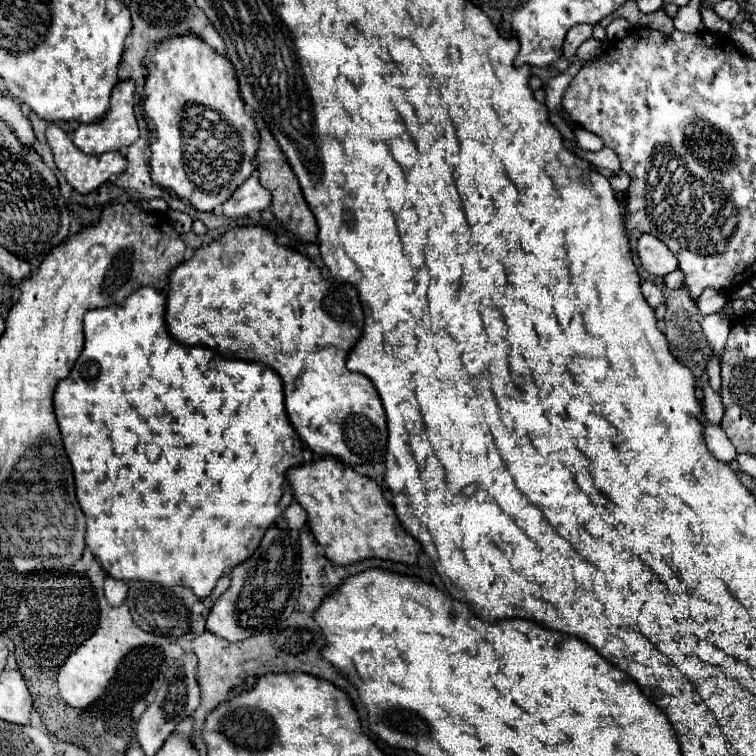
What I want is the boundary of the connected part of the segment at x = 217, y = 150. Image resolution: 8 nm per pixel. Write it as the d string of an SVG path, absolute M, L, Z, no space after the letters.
M172 37L156 47L148 61L144 111L156 129L154 143L150 143L152 183L174 191L180 199L188 199L196 211L212 211L222 205L256 171L258 129L244 111L234 67L200 37Z

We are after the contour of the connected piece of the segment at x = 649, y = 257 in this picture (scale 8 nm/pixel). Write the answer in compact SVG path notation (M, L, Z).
M642 235L636 243L636 255L642 267L658 277L664 277L678 269L678 261L674 253L664 245L664 241L656 239L654 235Z

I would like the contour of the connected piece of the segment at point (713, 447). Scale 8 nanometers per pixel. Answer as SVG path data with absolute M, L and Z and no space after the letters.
M702 421L702 425L704 425L704 439L712 455L724 463L732 463L736 459L736 447L730 443L726 433L718 425L708 425L706 421Z

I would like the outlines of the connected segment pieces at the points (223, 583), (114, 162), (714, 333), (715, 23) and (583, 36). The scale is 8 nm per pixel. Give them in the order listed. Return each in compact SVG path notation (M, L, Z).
M222 575L218 585L214 587L212 595L206 599L198 599L190 587L162 587L150 581L130 581L126 605L130 607L130 613L136 621L136 625L148 633L164 635L164 637L184 637L184 639L196 639L204 633L206 617L214 605L214 601L230 587L230 577Z
M50 125L46 131L48 137L48 145L52 147L54 153L54 161L56 167L60 169L60 173L66 177L66 181L78 191L78 193L90 193L96 187L100 187L102 183L106 183L112 175L120 175L126 169L126 159L122 153L114 151L114 153L102 153L102 155L86 155L82 153L72 141L70 137L56 125Z
M714 313L714 315L708 315L706 317L704 333L706 333L708 341L710 341L712 351L716 351L718 355L722 353L724 341L728 337L728 329L730 329L730 319L724 319L720 313Z
M702 3L702 5L700 5L700 13L702 13L702 21L704 21L706 29L721 33L730 32L730 23L720 19L720 17L712 11L712 7L708 7L706 3Z
M576 25L568 31L566 41L564 41L564 57L566 59L574 59L576 49L582 45L582 41L586 41L592 35L592 25Z

